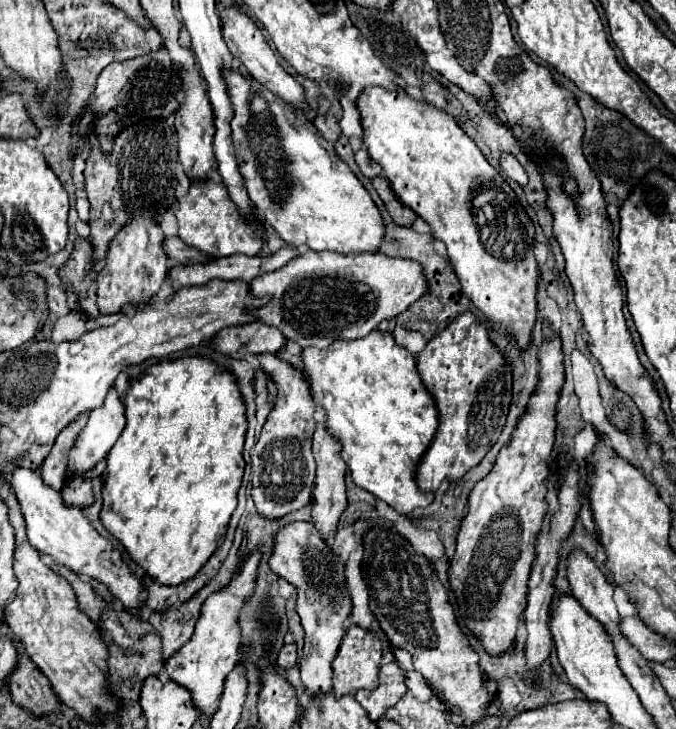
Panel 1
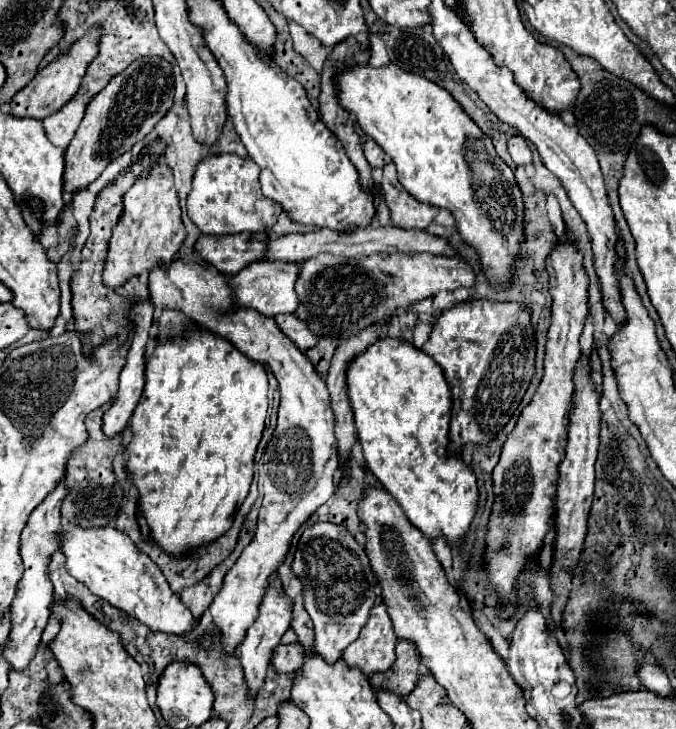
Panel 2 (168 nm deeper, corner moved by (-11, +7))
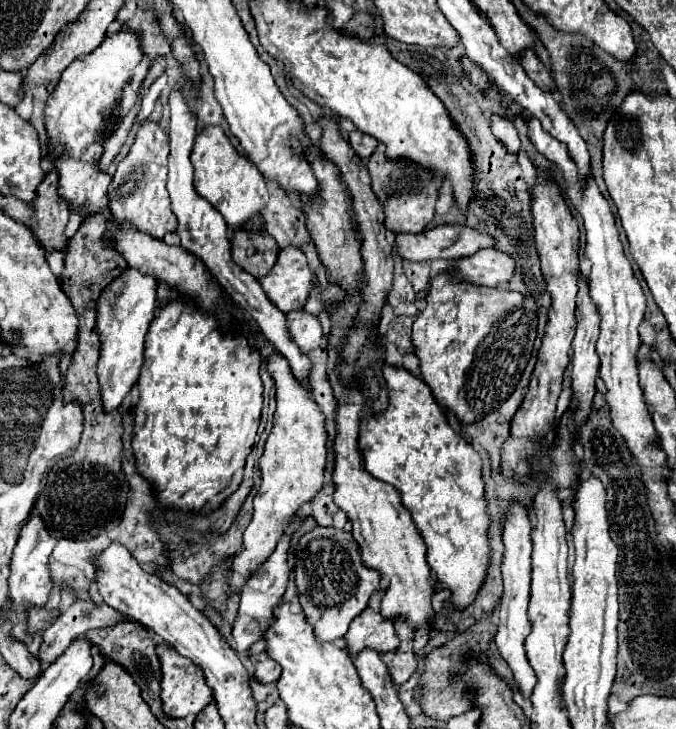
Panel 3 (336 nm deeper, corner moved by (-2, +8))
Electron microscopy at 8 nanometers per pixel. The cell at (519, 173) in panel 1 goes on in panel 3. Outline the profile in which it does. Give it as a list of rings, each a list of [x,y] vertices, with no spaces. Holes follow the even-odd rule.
[[[493,117],[491,125],[493,125],[493,135],[507,147],[509,153],[515,153],[515,155],[517,155],[519,149],[521,149],[521,141],[519,141],[519,137],[517,137],[517,131],[515,131],[511,119]]]

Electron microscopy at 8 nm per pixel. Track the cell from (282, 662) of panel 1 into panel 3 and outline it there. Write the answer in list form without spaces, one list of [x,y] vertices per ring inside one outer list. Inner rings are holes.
[[[265,651],[259,655],[251,655],[251,661],[255,665],[255,677],[259,683],[271,683],[279,679],[279,663],[275,659],[271,659]]]

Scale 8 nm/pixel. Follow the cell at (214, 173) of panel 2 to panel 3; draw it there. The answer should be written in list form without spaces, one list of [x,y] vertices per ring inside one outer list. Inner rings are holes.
[[[207,127],[197,135],[191,163],[195,167],[195,191],[225,217],[227,227],[237,229],[241,225],[247,225],[267,205],[269,193],[265,187],[265,179],[247,157],[235,151],[221,127]]]

